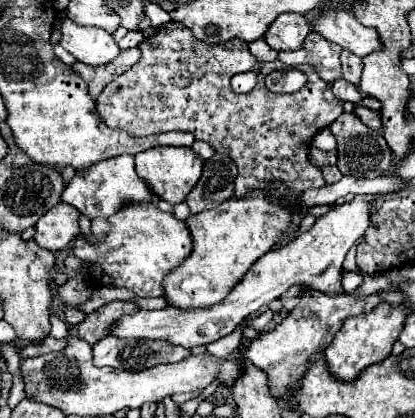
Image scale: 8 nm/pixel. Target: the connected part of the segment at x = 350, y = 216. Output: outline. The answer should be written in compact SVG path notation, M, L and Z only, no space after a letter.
M365 194L355 196L341 206L331 208L325 216L317 218L317 222L303 234L299 234L293 242L279 250L269 250L261 260L253 264L253 268L245 274L241 284L233 288L225 302L215 304L213 308L199 308L199 310L179 310L179 308L163 308L163 310L137 310L129 316L121 316L111 328L109 336L117 338L151 338L151 340L167 340L171 344L179 344L183 348L207 346L227 334L231 334L245 316L251 316L263 310L271 300L281 298L293 284L303 284L309 290L317 290L327 296L343 294L341 286L341 272L343 260L353 242L363 236L369 226L371 206L373 200L385 194Z

